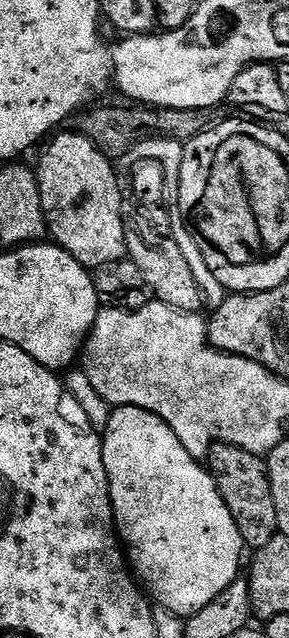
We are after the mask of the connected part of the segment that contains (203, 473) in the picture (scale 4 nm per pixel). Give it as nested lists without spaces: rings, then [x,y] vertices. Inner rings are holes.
[[[126,406],[125,408],[113,407],[112,416],[108,419],[108,423],[104,425],[102,432],[104,465],[108,475],[112,513],[116,519],[116,531],[123,547],[126,549],[127,559],[130,561],[131,571],[138,577],[139,583],[146,589],[147,595],[159,607],[170,610],[174,614],[185,618],[193,616],[198,610],[210,606],[210,602],[214,602],[214,598],[218,598],[218,594],[222,594],[222,590],[226,590],[226,586],[230,586],[241,575],[240,555],[246,552],[246,545],[240,536],[238,526],[234,522],[234,518],[218,490],[216,477],[212,475],[211,471],[201,461],[194,459],[188,453],[186,446],[182,446],[182,442],[178,442],[178,434],[174,434],[174,430],[170,430],[170,426],[166,426],[166,422],[162,422],[162,418],[158,418],[141,408],[135,408],[134,406]]]

